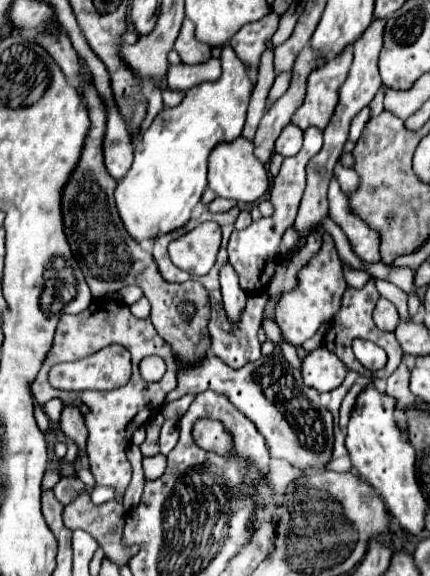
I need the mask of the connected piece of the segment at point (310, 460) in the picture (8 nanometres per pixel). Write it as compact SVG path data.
M280 351L270 357L260 357L242 369L230 369L222 359L206 355L198 365L190 369L176 369L178 387L168 393L166 403L180 399L186 393L216 391L226 395L236 409L240 409L264 435L270 455L286 459L298 469L324 469L332 455L332 413L320 403L318 391L302 383L300 369L290 367Z

